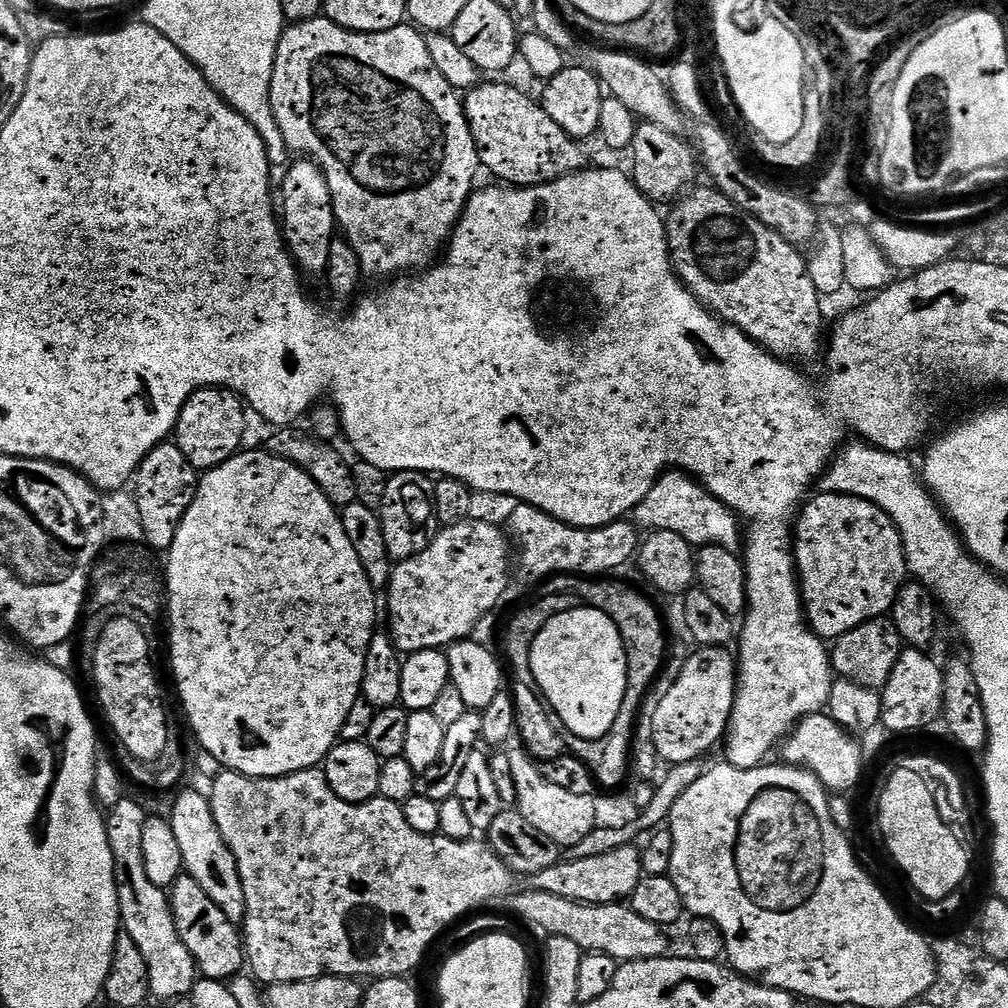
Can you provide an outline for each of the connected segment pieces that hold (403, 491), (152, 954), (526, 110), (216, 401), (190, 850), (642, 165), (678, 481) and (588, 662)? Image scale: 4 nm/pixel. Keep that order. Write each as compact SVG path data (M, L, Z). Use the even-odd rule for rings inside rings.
M393 472L386 482L386 494L378 509L386 550L394 562L399 562L426 550L438 531L436 507L432 501L434 480L423 472Z
M125 798L107 809L106 816L104 825L106 838L110 842L110 854L114 854L114 882L118 890L120 923L126 935L134 938L134 946L142 950L148 971L149 993L162 1002L187 997L197 982L198 969L190 950L186 950L182 938L178 938L172 908L168 905L169 893L146 878L142 862L142 826L148 820L149 813L144 812L138 801Z
M481 82L463 97L464 113L468 119L470 130L474 134L474 142L478 146L480 163L497 176L497 181L508 186L531 186L533 184L548 184L568 176L571 172L579 172L585 167L584 152L581 141L574 140L550 114L546 114L543 103L531 100L524 92L511 88L508 84L487 84Z
M200 388L182 406L182 412L176 423L174 443L186 454L186 462L197 470L217 468L230 457L241 451L244 431L248 420L244 417L246 404L241 397L228 388Z
M184 792L172 804L170 813L174 838L178 838L178 850L182 850L184 872L206 890L206 894L230 918L230 922L240 926L244 923L246 898L242 890L242 880L238 874L238 866L234 862L234 854L226 846L226 842L218 834L218 826L214 822L212 807L207 795L200 792Z
M644 122L637 127L630 149L632 155L630 175L636 187L649 200L661 202L660 200L673 199L672 201L675 201L693 183L691 180L696 176L696 168L698 172L698 156L693 145L689 141L688 145L684 138L683 135L664 130L662 126L654 124Z
M679 470L665 471L635 508L634 520L644 530L674 530L674 534L682 534L682 538L686 538L686 542L697 549L713 544L739 553L742 548L742 528L736 513L709 494L688 473Z
M587 606L575 607L552 616L550 622L542 626L538 638L534 638L530 658L531 679L547 707L562 718L569 731L578 738L601 740L614 726L618 710L622 710L622 698L626 694L626 650L618 634L618 626L614 626L614 622L602 614L602 610Z

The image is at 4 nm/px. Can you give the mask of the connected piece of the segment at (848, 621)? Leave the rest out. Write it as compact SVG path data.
M825 492L814 496L799 509L794 524L794 555L806 623L821 640L832 642L867 620L891 613L892 603L910 573L900 530L881 508L869 500L843 496L840 492Z

